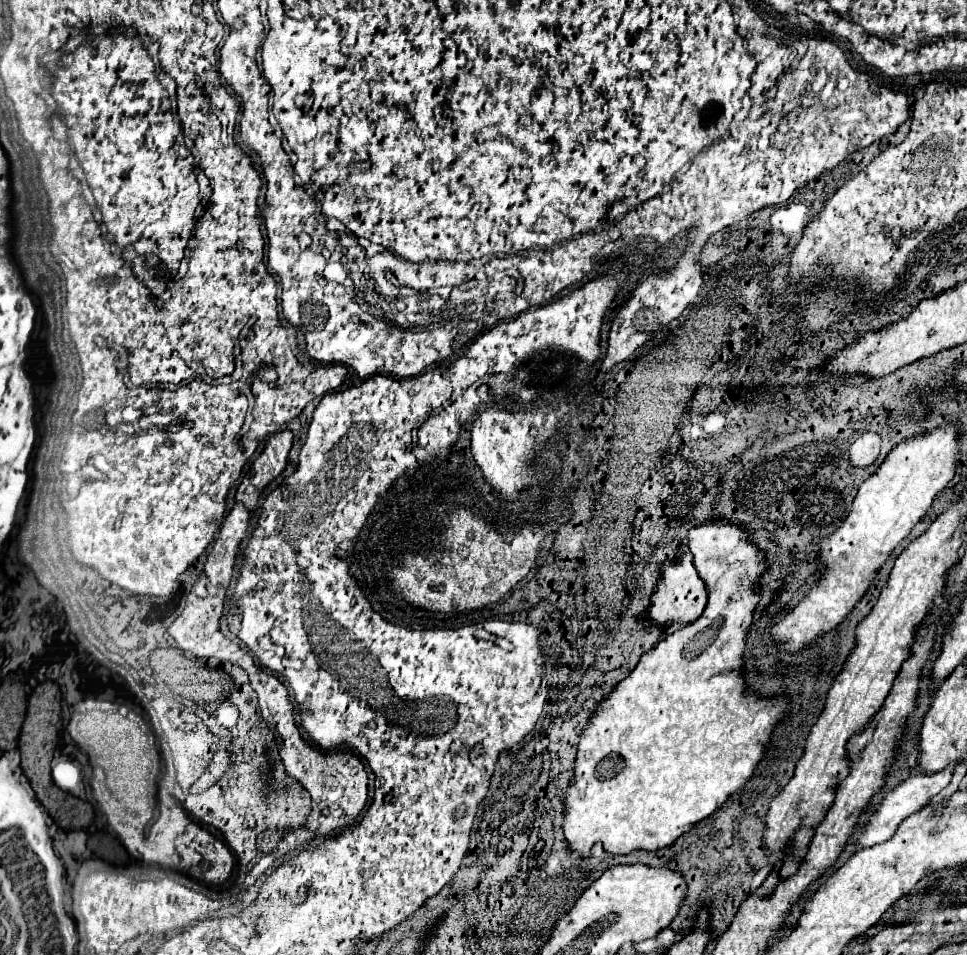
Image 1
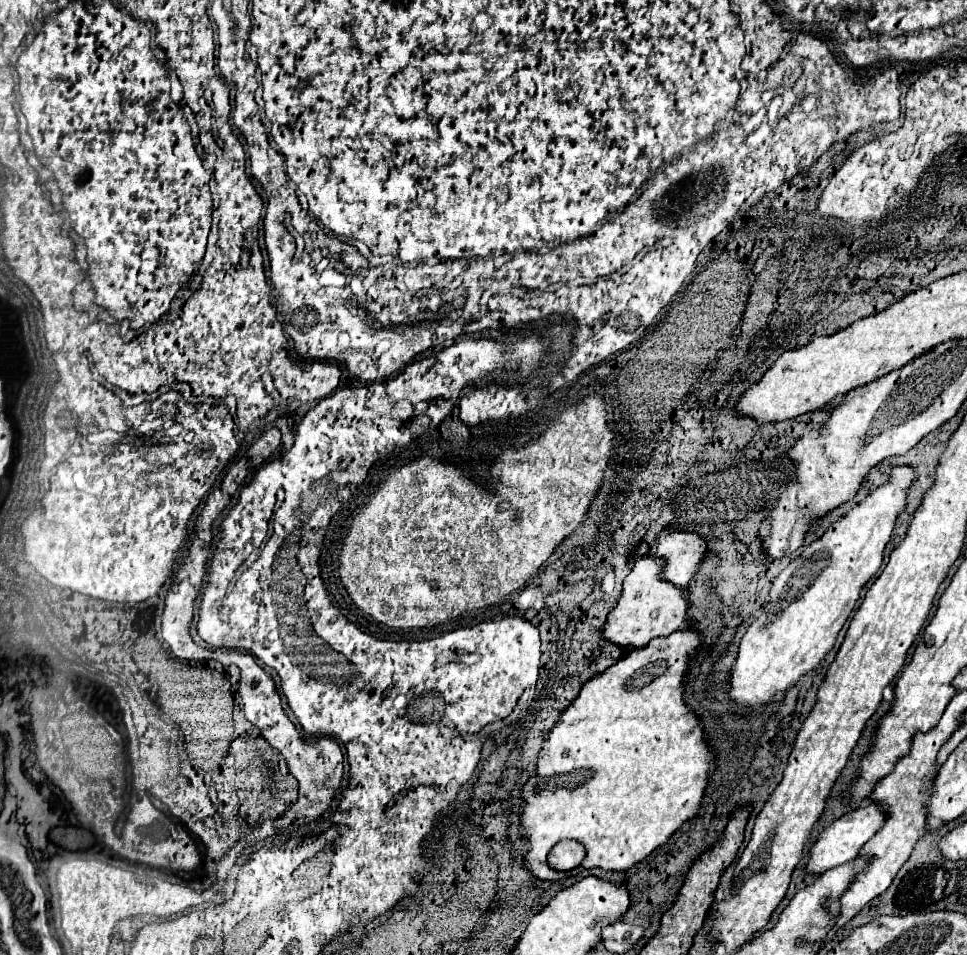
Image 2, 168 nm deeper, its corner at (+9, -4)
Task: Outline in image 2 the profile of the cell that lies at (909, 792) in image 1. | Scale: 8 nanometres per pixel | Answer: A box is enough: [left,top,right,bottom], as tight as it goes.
[805,804,881,876]

